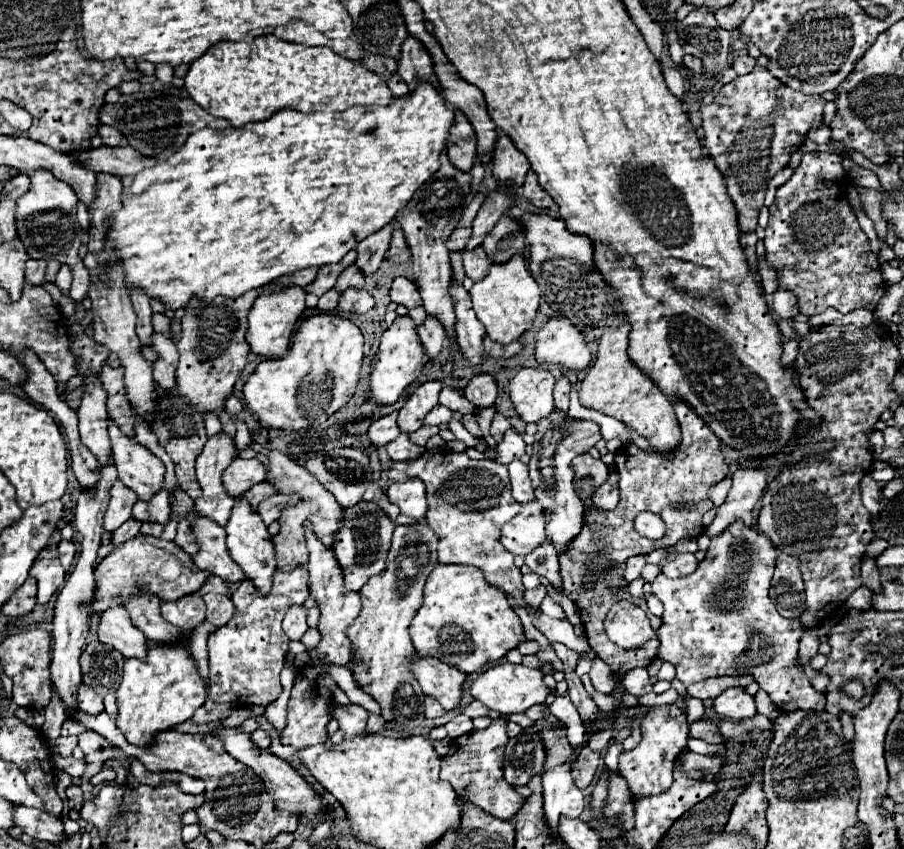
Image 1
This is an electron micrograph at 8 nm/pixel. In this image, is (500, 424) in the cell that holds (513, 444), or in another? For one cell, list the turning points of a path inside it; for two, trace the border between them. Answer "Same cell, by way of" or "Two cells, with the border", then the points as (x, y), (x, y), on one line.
Two cells, with the border (498, 444), (503, 440), (504, 434), (510, 428), (512, 428)

